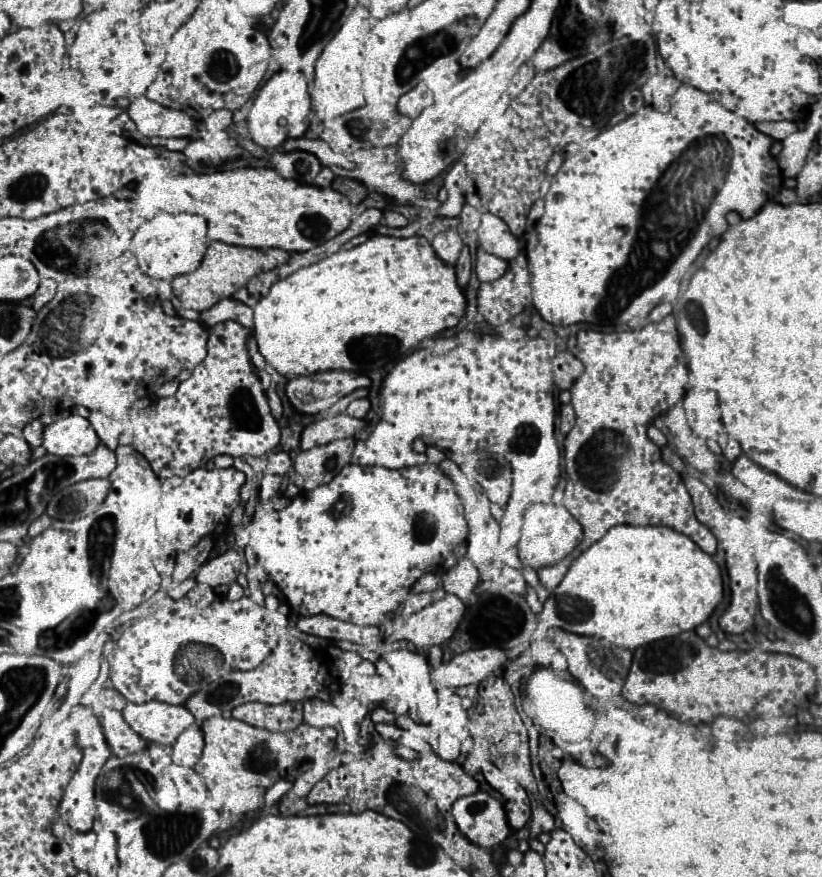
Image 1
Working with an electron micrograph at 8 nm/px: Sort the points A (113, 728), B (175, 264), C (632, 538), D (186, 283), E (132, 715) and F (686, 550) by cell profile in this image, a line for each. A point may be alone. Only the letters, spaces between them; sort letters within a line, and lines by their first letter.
A
B
C F
D
E

